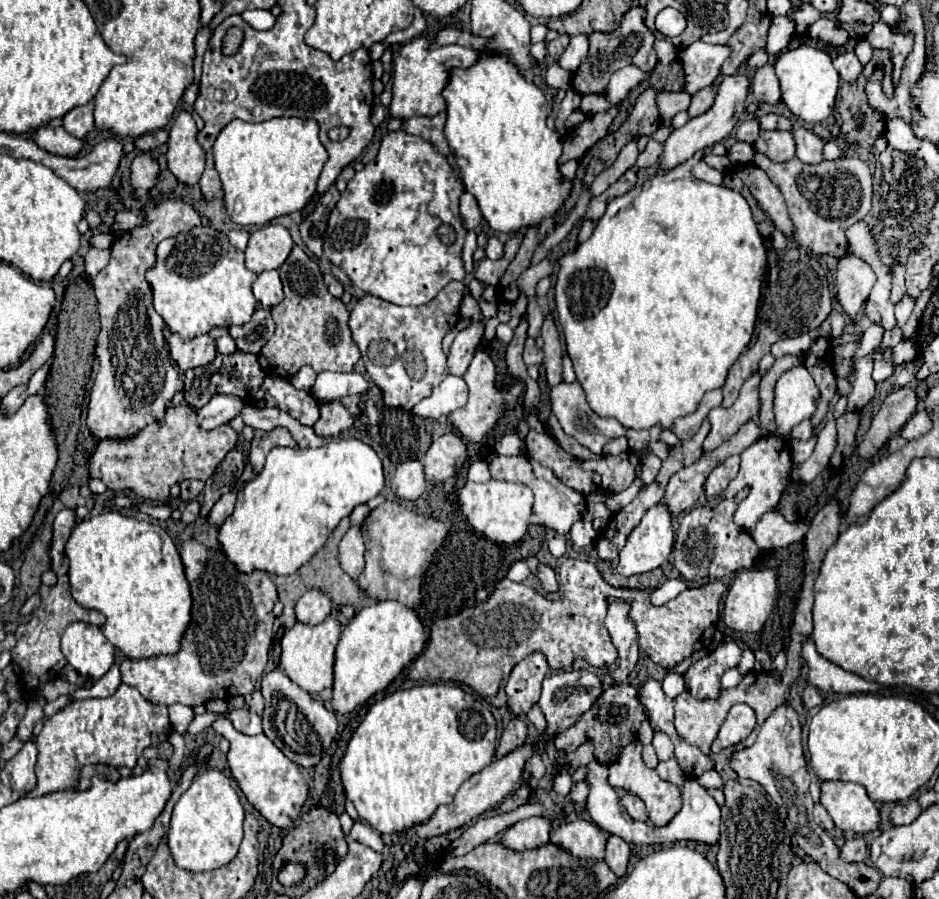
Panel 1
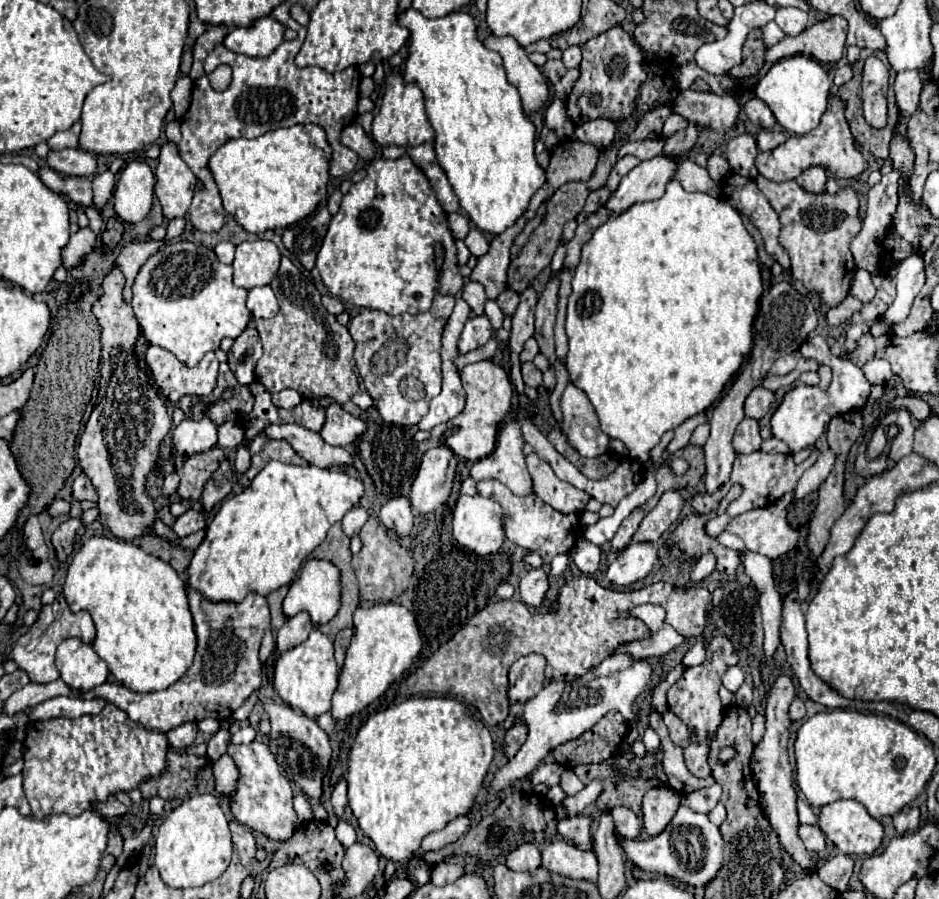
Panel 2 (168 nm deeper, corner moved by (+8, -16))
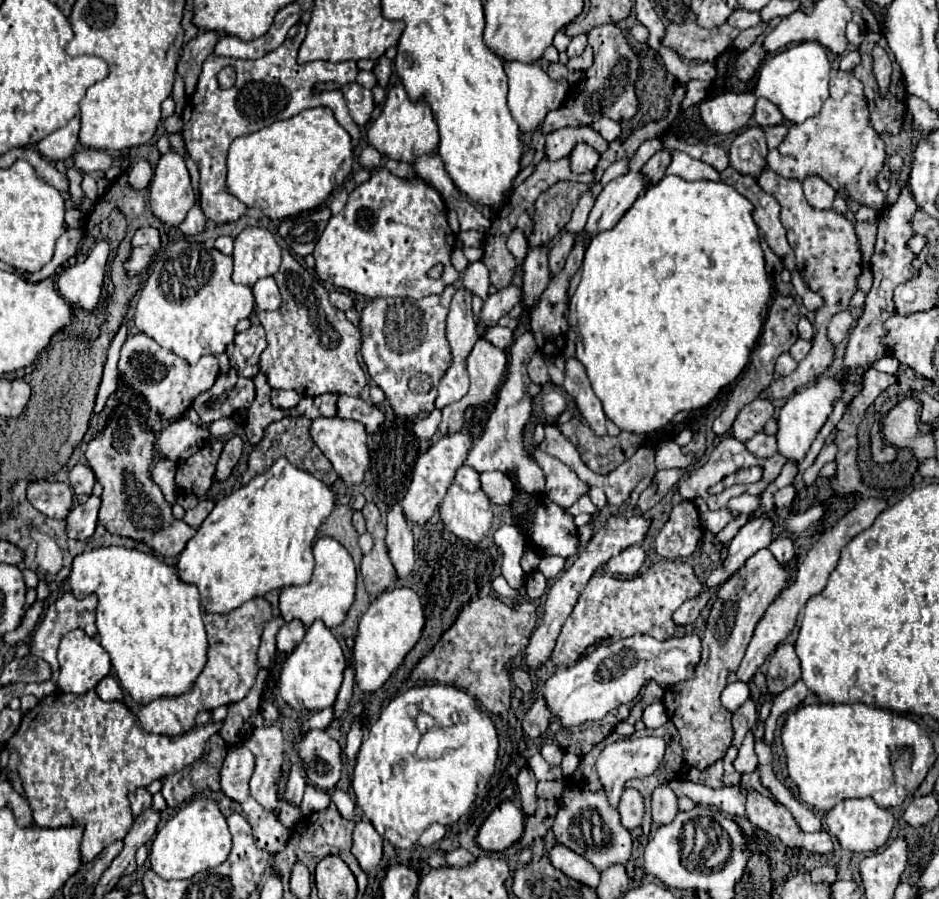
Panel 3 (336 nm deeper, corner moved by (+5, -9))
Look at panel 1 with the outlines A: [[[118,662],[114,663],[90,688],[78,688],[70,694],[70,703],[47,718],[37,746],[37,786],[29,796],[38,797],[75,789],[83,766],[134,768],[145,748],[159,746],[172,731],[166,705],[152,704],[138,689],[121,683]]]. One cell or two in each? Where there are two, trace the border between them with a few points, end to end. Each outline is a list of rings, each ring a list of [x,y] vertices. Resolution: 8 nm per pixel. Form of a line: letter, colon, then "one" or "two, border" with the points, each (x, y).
A: two, border (121, 683), (114, 693), (107, 697), (92, 697), (71, 701)

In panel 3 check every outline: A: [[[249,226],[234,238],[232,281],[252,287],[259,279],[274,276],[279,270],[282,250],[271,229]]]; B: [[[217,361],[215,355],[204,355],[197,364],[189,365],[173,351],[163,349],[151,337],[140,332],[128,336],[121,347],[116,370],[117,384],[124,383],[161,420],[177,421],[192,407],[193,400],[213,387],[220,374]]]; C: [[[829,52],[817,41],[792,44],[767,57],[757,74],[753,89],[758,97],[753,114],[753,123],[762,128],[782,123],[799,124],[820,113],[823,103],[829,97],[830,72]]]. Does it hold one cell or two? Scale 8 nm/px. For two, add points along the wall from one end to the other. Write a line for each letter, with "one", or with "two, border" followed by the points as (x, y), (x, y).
A: one
B: one
C: two, border (758, 98), (764, 97), (770, 100), (780, 110), (785, 122)

